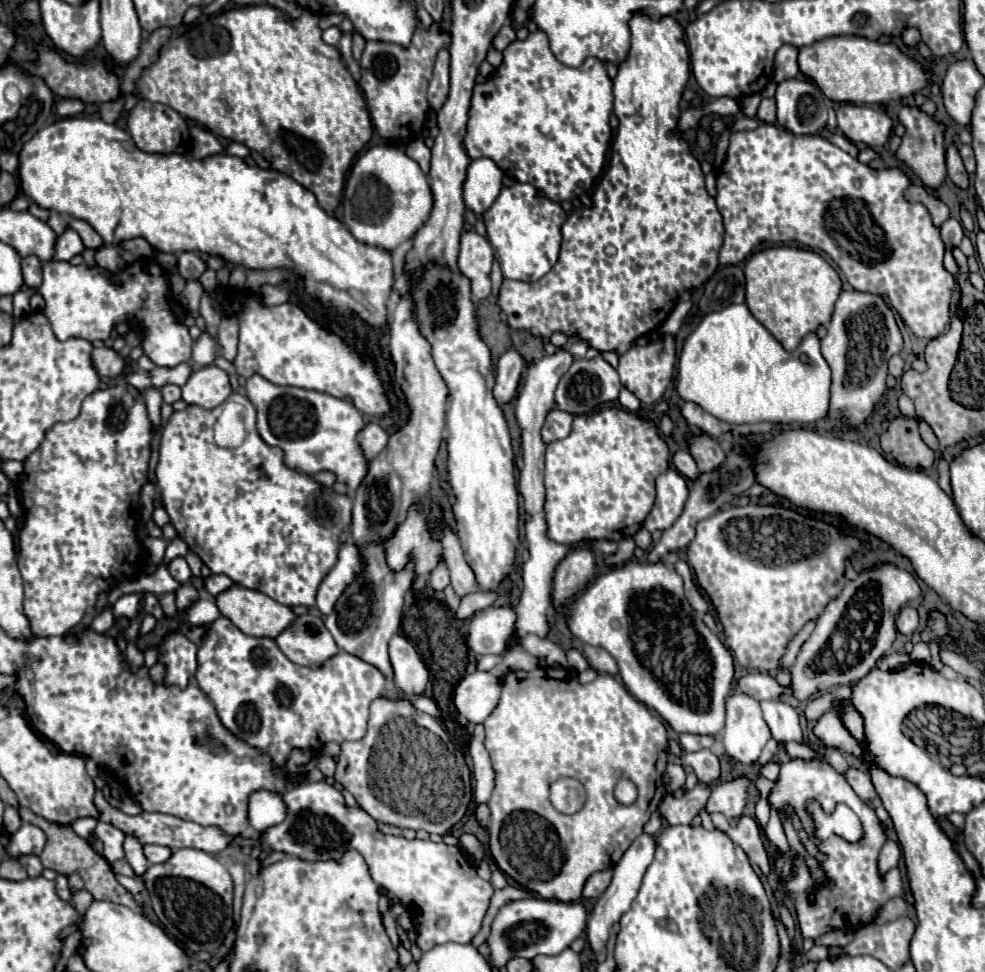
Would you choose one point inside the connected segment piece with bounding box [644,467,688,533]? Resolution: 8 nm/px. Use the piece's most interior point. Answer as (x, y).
(671, 490)

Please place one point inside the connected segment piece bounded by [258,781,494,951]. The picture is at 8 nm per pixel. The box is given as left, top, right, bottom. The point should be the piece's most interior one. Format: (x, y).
(438, 882)

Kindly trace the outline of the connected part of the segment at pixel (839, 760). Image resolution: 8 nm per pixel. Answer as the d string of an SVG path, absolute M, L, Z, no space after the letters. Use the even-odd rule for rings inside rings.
M824 749L822 755L826 757L826 761L828 761L838 773L846 773L848 761L846 761L846 757L844 757L840 751L836 751L836 749Z

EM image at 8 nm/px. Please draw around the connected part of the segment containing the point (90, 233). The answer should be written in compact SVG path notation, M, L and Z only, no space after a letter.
M70 219L68 221L68 225L70 225L70 229L74 229L80 237L82 237L82 241L84 241L84 245L86 245L86 249L92 249L92 251L98 251L100 247L102 247L102 239L98 237L98 233L86 223L86 221L80 221L80 219Z

